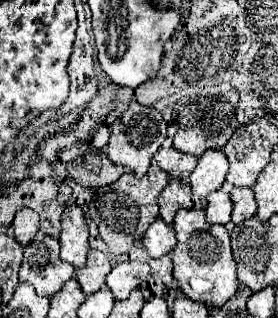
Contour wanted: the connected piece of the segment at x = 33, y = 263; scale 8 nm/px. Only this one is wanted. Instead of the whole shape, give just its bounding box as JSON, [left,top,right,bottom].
[18,233,74,297]

